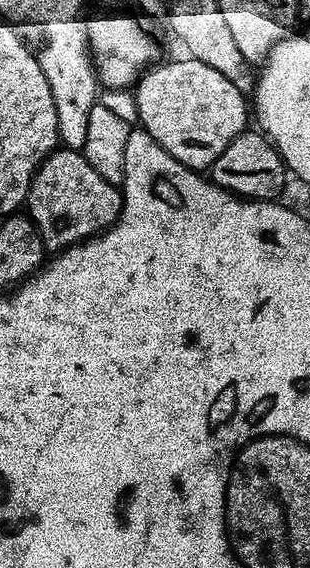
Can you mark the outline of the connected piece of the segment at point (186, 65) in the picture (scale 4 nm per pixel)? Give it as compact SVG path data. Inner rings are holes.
M181 58L173 63L161 62L136 80L136 115L140 118L142 130L150 133L150 137L154 137L154 141L158 141L158 145L170 153L170 157L193 169L208 169L214 161L218 161L222 149L226 149L226 145L230 145L230 141L234 141L234 137L241 135L249 126L250 103L246 95L236 89L222 73L204 65L202 61Z

